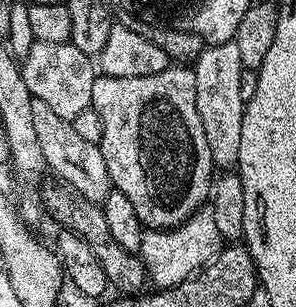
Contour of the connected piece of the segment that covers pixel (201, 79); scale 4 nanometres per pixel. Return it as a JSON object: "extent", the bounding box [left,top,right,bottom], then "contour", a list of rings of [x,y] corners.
{"extent":[193,41,245,169],"contour":[[[234,41],[204,46],[201,57],[193,64],[197,89],[197,113],[201,113],[201,129],[209,141],[211,162],[216,168],[231,169],[241,153],[241,125],[245,100],[241,97],[242,73],[245,70],[241,53]]]}

